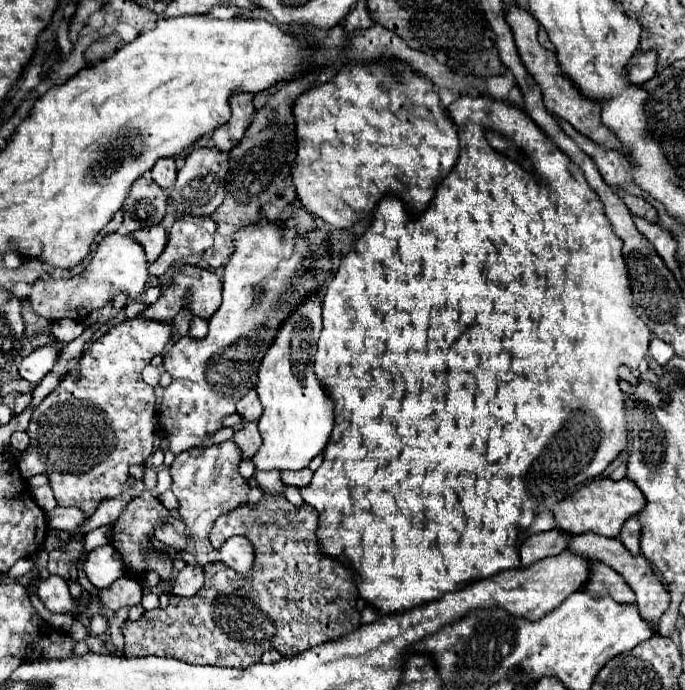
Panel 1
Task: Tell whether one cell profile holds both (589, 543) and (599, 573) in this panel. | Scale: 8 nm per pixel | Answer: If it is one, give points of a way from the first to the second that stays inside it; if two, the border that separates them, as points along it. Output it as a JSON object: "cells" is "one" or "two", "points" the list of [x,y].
{"cells":"two","points":[[591,561],[606,563],[610,568],[618,572],[620,576],[623,576],[634,591],[637,604]]}

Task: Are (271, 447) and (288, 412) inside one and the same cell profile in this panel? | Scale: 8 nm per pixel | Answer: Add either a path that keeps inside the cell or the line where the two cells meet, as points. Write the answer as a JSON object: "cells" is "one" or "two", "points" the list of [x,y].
{"cells":"one","points":[[283,443]]}

